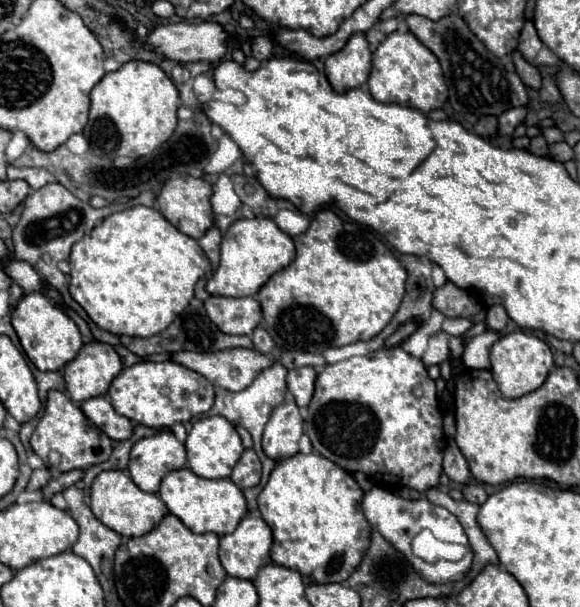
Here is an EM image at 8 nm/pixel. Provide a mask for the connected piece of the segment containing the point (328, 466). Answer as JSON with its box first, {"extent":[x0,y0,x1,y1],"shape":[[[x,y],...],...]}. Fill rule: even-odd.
{"extent":[257,453,371,585],"shape":[[[297,453],[279,461],[257,499],[273,531],[271,559],[297,571],[307,585],[345,583],[369,547],[371,527],[361,513],[361,499],[363,491],[351,473],[321,455]]]}

